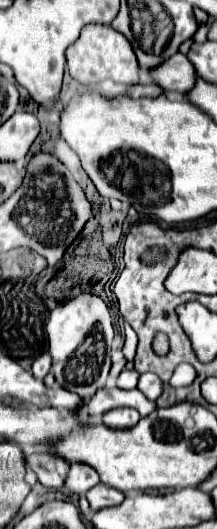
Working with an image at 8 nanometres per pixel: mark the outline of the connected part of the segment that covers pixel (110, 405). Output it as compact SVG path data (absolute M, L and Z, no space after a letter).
M118 387L112 389L98 389L86 405L82 405L80 409L92 417L100 417L102 413L116 409L116 407L132 407L136 409L142 417L146 417L148 413L152 413L156 409L154 401L148 401L142 393L136 393L136 389L132 391L124 391Z

